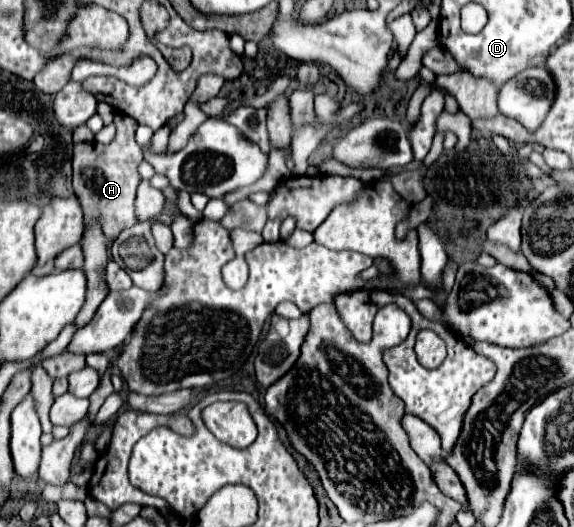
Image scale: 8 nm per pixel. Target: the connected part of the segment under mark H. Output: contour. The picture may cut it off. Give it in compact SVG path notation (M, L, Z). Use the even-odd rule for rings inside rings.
M116 113L114 121L116 134L114 141L108 145L102 143L76 143L74 155L72 155L72 167L74 167L74 193L82 205L84 217L88 223L100 219L102 229L108 239L116 239L122 229L136 225L136 213L134 213L134 199L136 199L136 187L140 183L138 165L144 159L142 149L135 140L135 132L138 127L134 119L120 113Z

